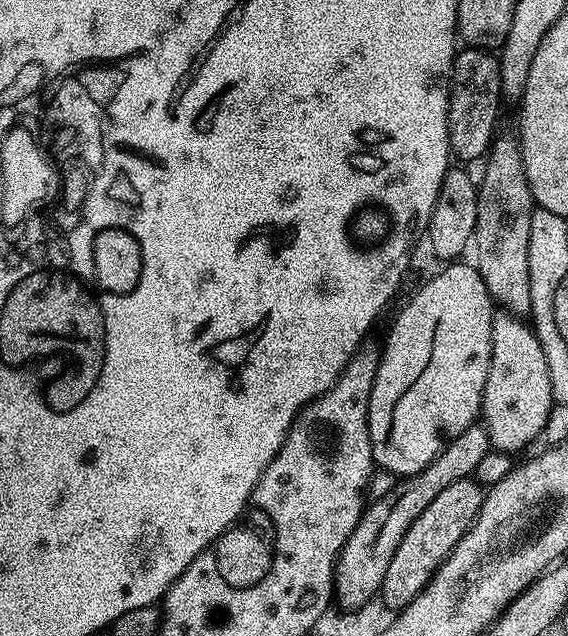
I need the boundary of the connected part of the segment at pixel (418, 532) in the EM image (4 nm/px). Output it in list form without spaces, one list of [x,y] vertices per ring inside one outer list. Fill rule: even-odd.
[[[473,477],[456,480],[456,484],[448,484],[444,492],[439,492],[436,500],[412,520],[412,524],[404,532],[404,540],[400,540],[400,548],[392,556],[392,564],[388,564],[388,572],[384,572],[380,598],[392,611],[400,611],[423,590],[430,582],[430,577],[440,568],[440,564],[448,557],[456,544],[468,532],[468,528],[476,520],[482,507],[484,487]]]

